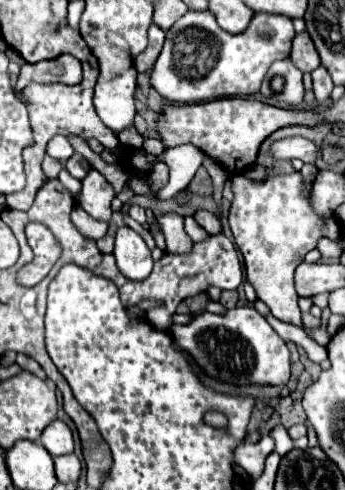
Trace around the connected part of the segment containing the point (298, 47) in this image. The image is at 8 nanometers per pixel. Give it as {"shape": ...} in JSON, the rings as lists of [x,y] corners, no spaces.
{"shape":[[[300,32],[296,34],[296,38],[292,40],[292,52],[290,52],[290,60],[294,60],[294,64],[302,70],[302,72],[312,72],[314,68],[320,66],[320,56],[314,48],[314,42],[310,40],[308,32]]]}

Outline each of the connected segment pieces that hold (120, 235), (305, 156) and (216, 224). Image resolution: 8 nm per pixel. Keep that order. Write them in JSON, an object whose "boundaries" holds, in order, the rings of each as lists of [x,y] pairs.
{"boundaries":[[[[122,226],[116,232],[114,256],[116,256],[116,264],[120,272],[126,278],[142,280],[150,274],[150,268],[154,266],[154,260],[150,256],[150,250],[144,238],[128,226]]],[[[284,138],[272,144],[272,154],[278,160],[294,160],[300,158],[304,164],[316,164],[318,152],[316,146],[306,138]]],[[[200,210],[196,216],[196,222],[212,236],[212,234],[218,234],[220,230],[222,230],[222,226],[220,226],[220,220],[214,216],[214,214],[210,214],[210,212],[206,212],[206,210]]]]}

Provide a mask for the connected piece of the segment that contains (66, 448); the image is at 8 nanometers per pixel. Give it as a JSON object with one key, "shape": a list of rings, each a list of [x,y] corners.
{"shape":[[[62,420],[50,422],[50,426],[40,436],[40,444],[52,456],[62,456],[62,454],[72,454],[74,452],[72,432],[70,432],[70,428]]]}

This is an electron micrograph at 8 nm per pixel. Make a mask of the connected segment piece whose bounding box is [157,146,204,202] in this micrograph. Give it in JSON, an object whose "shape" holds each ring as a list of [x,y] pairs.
{"shape":[[[182,146],[182,148],[170,148],[164,150],[158,160],[168,166],[170,172],[170,184],[166,184],[158,192],[157,201],[164,201],[168,196],[174,196],[180,188],[188,186],[190,180],[194,178],[196,170],[202,166],[202,154],[194,150],[194,146]]]}

